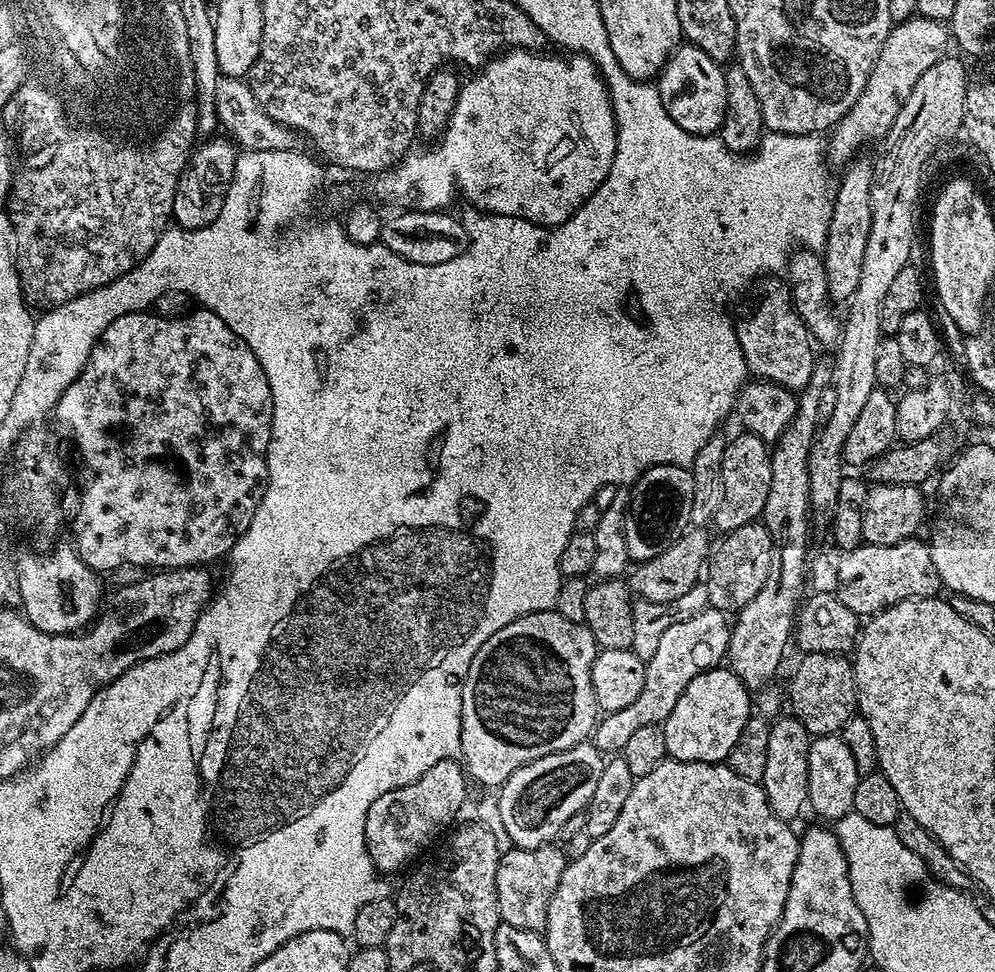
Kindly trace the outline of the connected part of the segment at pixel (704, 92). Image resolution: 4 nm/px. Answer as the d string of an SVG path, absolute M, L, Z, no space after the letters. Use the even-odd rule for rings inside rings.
M687 42L681 43L669 56L658 73L660 102L667 107L670 118L682 130L695 136L710 136L719 133L726 118L725 69L706 54L706 50Z

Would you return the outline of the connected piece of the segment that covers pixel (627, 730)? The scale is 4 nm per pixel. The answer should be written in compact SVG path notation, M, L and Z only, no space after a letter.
M711 606L704 612L694 614L694 618L686 618L686 622L670 626L670 630L662 634L654 658L645 663L646 682L642 686L642 694L638 694L638 698L634 698L626 710L609 712L597 723L594 743L601 753L623 753L626 741L641 726L663 724L670 710L674 710L678 698L682 698L682 690L686 690L686 686L690 686L698 674L709 672L727 657L731 633L729 617Z

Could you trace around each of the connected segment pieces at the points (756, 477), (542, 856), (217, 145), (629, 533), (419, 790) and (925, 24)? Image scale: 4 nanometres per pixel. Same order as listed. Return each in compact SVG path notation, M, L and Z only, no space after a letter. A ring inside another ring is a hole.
M737 431L733 440L724 445L722 454L722 490L724 501L718 506L714 517L717 533L733 532L738 526L759 521L766 506L766 494L770 494L770 448L753 432Z
M555 843L544 844L540 848L514 846L503 853L496 871L496 897L501 921L522 932L543 933L548 921L550 898L554 898L554 890L558 890L565 863L563 847Z
M216 138L205 139L208 141L201 148L199 145L189 155L187 165L180 173L180 180L176 183L172 220L184 230L210 226L210 222L218 218L222 210L224 195L228 192L228 181L232 178L238 152L227 139L224 139L225 141L212 139Z
M656 464L653 468L647 468L645 472L640 473L640 477L635 480L628 492L628 513L624 515L624 533L626 534L626 550L628 551L629 561L639 562L641 560L649 560L650 558L658 558L658 554L662 554L662 550L666 550L676 541L676 539L678 539L678 537L680 537L683 532L687 532L692 518L693 502L694 478L687 467L679 464Z
M449 758L430 766L430 770L426 770L426 774L412 784L382 794L382 798L370 806L366 814L364 837L366 850L377 873L407 869L412 859L415 861L425 850L431 849L438 837L453 827L452 819L464 804L464 780L466 772L461 761Z
M917 14L911 20L901 20L893 26L886 42L882 42L878 62L874 62L874 70L870 70L870 78L858 102L854 102L851 110L831 129L832 141L829 139L826 144L827 159L833 165L847 165L863 144L882 139L895 126L904 103L913 99L912 91L918 78L922 78L922 74L926 74L934 62L945 56L949 51L948 44L950 45L949 25L939 20L928 20Z

